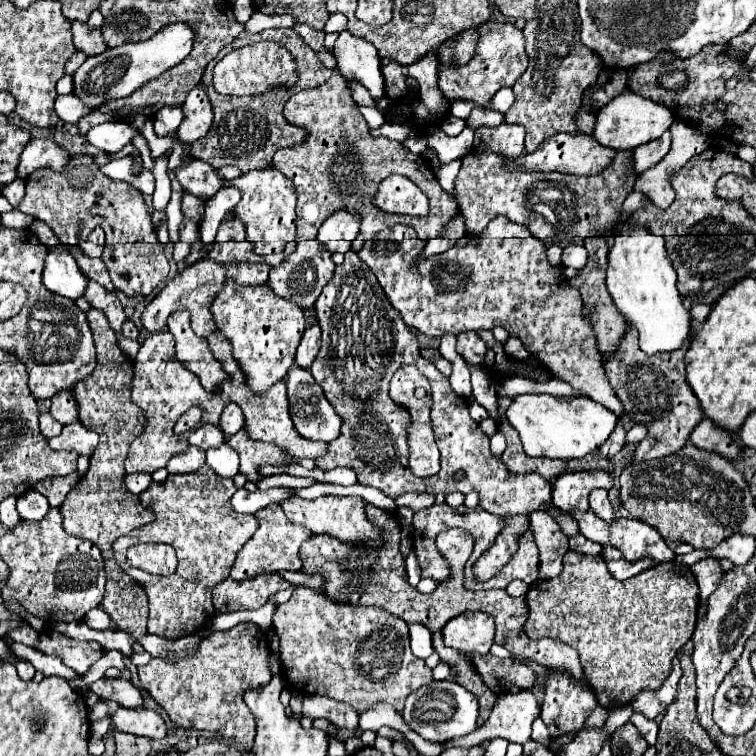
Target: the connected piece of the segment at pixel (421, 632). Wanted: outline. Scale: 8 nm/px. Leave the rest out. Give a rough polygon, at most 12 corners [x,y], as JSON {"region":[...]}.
{"region":[[410,624],[410,648],[418,658],[434,652],[432,632]]}

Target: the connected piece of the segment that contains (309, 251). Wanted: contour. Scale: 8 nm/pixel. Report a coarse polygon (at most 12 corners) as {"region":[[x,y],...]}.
{"region":[[302,240],[268,286],[302,310],[334,274],[332,254]]}

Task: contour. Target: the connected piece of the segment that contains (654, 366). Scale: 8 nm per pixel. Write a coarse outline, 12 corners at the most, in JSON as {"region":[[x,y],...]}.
{"region":[[628,328],[606,376],[648,428],[632,462],[674,454],[704,420],[688,342],[648,356]]}

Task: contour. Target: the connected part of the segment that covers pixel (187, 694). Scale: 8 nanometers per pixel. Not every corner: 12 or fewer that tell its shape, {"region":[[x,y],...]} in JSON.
{"region":[[242,622],[194,658],[152,658],[142,688],[182,728],[250,750],[244,690],[270,682],[268,642]]}

